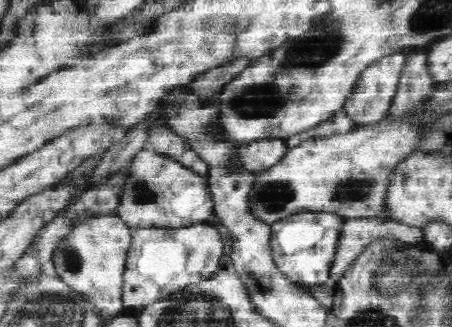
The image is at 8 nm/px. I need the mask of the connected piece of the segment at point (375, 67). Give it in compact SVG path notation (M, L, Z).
M397 50L397 53L391 53L387 57L379 57L375 63L371 63L367 69L363 70L358 81L359 87L355 89L355 93L349 97L349 101L344 107L346 114L357 122L359 126L366 126L385 120L387 107L389 107L391 99L395 97L400 76L404 71L404 65L409 61L407 57L410 57L410 55L403 53L403 50Z

